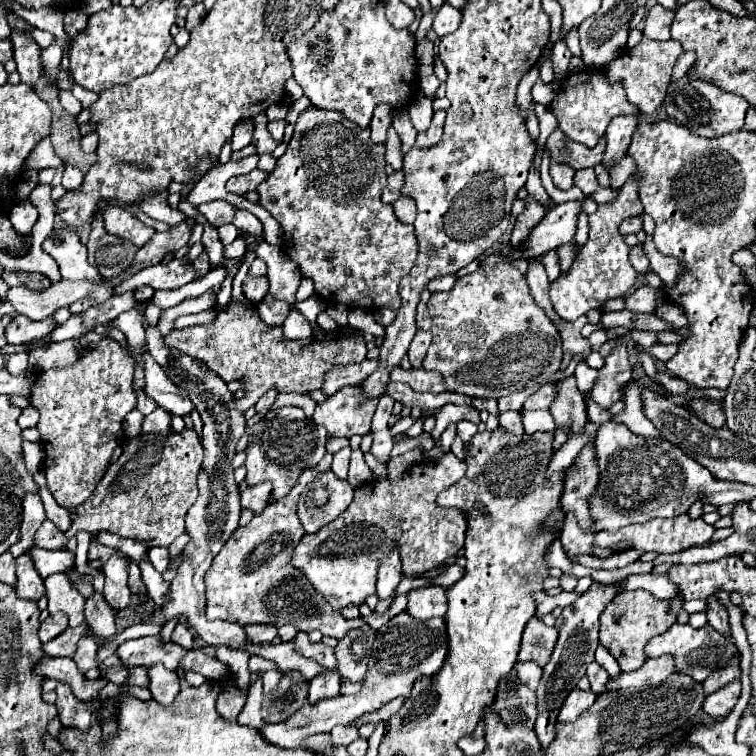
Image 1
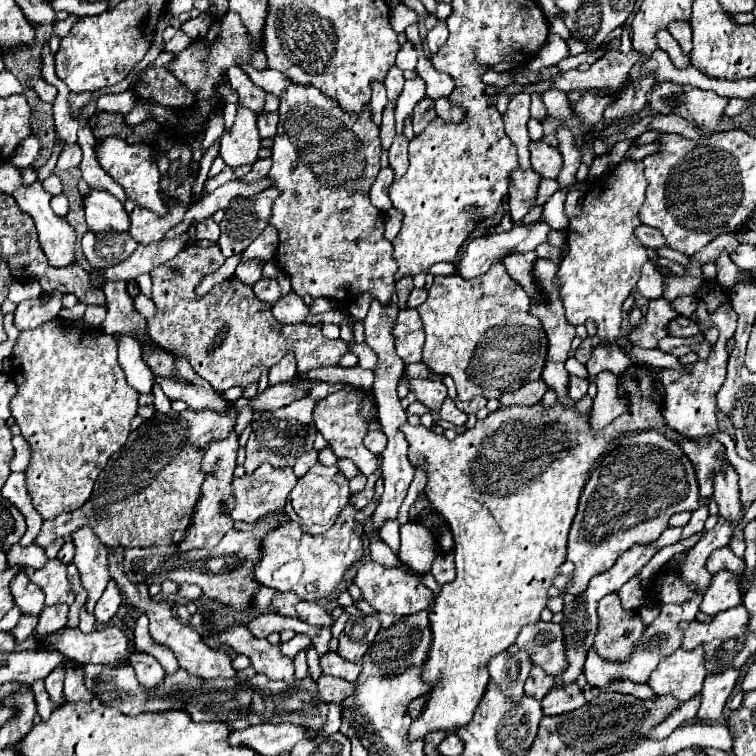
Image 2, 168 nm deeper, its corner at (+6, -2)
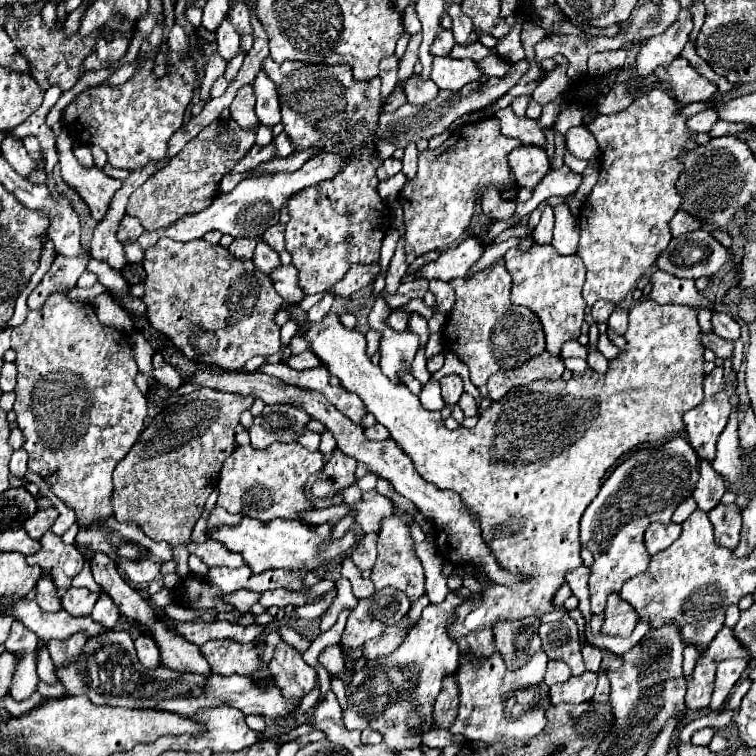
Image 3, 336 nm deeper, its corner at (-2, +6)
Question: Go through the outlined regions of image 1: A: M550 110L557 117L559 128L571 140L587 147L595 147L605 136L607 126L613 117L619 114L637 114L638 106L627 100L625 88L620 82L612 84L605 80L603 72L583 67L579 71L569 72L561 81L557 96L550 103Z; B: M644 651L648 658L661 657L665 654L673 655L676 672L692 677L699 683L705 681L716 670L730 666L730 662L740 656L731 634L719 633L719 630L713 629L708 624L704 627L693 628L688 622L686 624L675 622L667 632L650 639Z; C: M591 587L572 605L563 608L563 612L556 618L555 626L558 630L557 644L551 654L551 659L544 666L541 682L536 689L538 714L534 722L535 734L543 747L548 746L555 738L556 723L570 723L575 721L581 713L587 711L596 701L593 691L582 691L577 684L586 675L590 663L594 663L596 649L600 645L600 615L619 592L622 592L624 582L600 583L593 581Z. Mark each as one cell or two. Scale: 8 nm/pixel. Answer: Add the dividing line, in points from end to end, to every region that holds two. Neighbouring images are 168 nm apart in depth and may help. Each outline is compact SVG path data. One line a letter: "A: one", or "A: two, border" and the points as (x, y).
A: one
B: one
C: two, border (577, 687), (564, 698), (556, 717), (558, 721)

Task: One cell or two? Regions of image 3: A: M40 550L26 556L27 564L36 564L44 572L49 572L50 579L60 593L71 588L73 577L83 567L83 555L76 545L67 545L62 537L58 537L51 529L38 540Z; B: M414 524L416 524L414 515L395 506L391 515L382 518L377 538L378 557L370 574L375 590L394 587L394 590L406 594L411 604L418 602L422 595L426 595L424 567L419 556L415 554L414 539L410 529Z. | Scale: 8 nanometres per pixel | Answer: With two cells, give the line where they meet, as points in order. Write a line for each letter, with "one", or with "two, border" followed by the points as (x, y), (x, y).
A: one
B: one

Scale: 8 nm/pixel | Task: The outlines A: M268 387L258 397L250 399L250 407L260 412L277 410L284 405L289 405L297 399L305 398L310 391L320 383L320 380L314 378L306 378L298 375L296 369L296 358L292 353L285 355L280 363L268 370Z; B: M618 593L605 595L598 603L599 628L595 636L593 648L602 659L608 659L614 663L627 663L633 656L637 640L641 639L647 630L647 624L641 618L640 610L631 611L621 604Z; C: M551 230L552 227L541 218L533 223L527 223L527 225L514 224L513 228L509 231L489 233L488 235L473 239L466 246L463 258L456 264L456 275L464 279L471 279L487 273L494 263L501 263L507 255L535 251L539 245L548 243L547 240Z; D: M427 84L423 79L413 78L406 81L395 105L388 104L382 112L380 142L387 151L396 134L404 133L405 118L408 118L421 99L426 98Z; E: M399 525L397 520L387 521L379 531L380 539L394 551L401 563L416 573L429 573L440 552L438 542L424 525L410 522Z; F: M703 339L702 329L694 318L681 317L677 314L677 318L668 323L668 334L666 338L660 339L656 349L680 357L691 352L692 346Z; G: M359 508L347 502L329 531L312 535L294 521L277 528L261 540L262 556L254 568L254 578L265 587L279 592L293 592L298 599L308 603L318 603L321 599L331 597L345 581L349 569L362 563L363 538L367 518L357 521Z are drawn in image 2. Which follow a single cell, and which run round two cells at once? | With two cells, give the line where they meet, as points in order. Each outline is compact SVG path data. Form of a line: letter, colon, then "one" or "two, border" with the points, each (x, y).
A: two, border (298, 375), (294, 379), (279, 382), (268, 387)
B: one
C: one
D: two, border (394, 105), (393, 116), (396, 133)
E: two, border (400, 527), (399, 542), (398, 556)
F: two, border (667, 334), (681, 337), (692, 337), (695, 334), (701, 334)
G: one

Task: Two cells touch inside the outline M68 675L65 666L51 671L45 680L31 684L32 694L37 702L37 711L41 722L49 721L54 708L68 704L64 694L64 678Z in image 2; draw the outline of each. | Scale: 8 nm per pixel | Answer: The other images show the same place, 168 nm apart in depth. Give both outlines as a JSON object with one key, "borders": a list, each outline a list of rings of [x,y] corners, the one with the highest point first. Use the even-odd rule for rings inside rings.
{"borders":[[[[65,666],[51,671],[44,680],[45,690],[47,691],[54,708],[61,708],[68,704],[64,694],[64,678],[68,675]]],[[[44,680],[35,681],[30,688],[37,702],[37,711],[41,722],[49,721],[54,711],[54,703],[51,702],[51,698],[45,690]]]]}

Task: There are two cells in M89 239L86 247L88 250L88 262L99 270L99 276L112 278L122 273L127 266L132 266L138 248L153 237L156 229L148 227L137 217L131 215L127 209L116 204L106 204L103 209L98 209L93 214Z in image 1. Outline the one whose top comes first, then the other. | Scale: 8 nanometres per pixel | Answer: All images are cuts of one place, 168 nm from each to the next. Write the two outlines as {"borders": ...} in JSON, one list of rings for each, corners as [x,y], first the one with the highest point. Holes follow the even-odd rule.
{"borders":[[[[106,204],[102,212],[102,219],[107,233],[118,235],[122,239],[131,241],[132,245],[138,248],[153,237],[156,229],[148,227],[137,217],[131,215],[127,209],[119,207],[116,204]]],[[[101,209],[96,210],[91,221],[86,247],[88,262],[99,270],[99,276],[112,278],[132,266],[138,247],[118,235],[107,233]]]]}

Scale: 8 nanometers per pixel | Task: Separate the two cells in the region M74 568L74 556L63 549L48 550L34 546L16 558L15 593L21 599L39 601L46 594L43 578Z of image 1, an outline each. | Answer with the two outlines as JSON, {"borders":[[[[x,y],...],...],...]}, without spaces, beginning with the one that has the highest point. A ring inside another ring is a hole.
{"borders":[[[[34,546],[29,549],[32,561],[35,564],[41,578],[49,577],[54,573],[67,572],[68,568],[74,568],[74,556],[70,551],[63,549],[48,550]]],[[[24,553],[16,558],[16,582],[15,593],[21,599],[39,601],[46,594],[43,578],[39,576],[35,564],[29,553]]]]}

